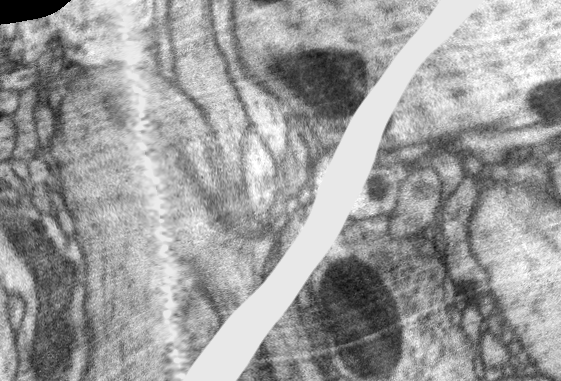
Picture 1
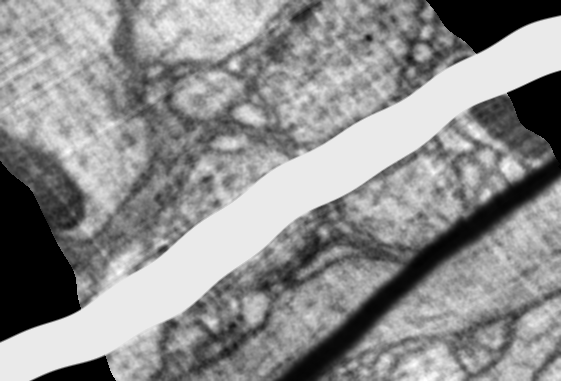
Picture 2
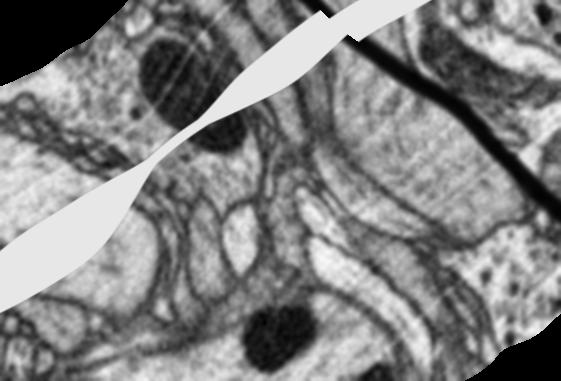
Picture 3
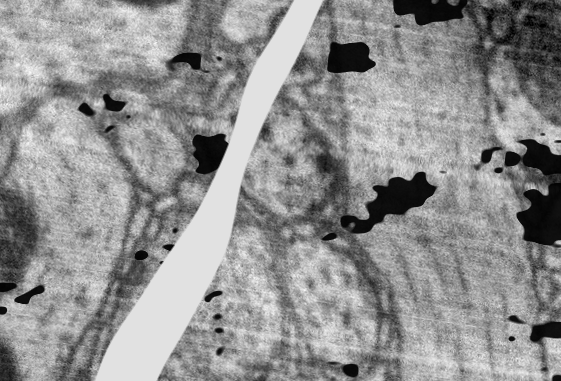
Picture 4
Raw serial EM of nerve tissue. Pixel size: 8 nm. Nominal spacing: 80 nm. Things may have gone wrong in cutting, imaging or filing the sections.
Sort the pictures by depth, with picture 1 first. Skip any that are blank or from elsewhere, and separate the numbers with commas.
1, 3, 2, 4

